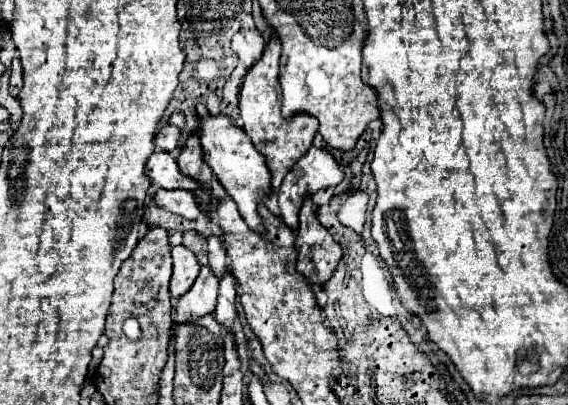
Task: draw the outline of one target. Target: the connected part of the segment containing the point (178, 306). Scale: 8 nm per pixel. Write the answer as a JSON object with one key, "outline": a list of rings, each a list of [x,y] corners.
{"outline":[[[203,266],[193,288],[175,302],[175,324],[195,322],[205,314],[213,314],[217,304],[219,280],[213,276],[209,266]]]}

